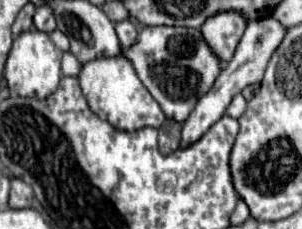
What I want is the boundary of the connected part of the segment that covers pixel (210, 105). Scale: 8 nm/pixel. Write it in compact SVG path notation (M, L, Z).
M265 16L263 20L249 22L241 42L237 46L237 52L235 52L233 60L223 66L223 70L217 76L213 88L197 100L197 106L193 108L191 116L183 122L181 148L187 148L187 144L195 144L195 140L199 140L199 136L203 136L203 132L207 132L207 128L211 128L211 124L215 124L225 114L225 110L227 110L227 106L229 106L229 102L231 102L231 98L235 94L239 94L245 86L255 84L255 82L259 82L263 78L265 66L267 66L271 54L275 52L275 48L281 44L283 36L285 36L285 28L271 16Z

